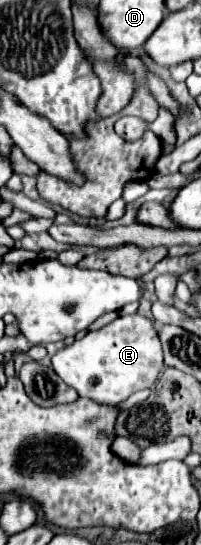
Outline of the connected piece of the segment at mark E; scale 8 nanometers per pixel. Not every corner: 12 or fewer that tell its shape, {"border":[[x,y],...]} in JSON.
{"border":[[118,316],[58,350],[54,372],[110,406],[164,368],[154,324]]}

